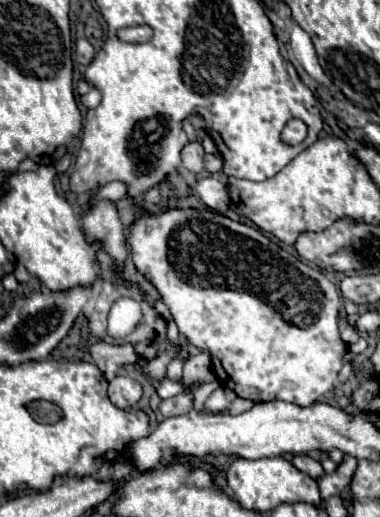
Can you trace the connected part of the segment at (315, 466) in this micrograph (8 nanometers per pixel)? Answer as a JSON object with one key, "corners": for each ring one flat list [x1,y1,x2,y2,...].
{"corners":[[293,456,293,466,295,468,299,468,301,472,305,472,305,474,309,474,311,478,321,478,321,476,325,476,325,470,323,470,323,466,321,466,321,462,319,460,313,460,311,456]]}

